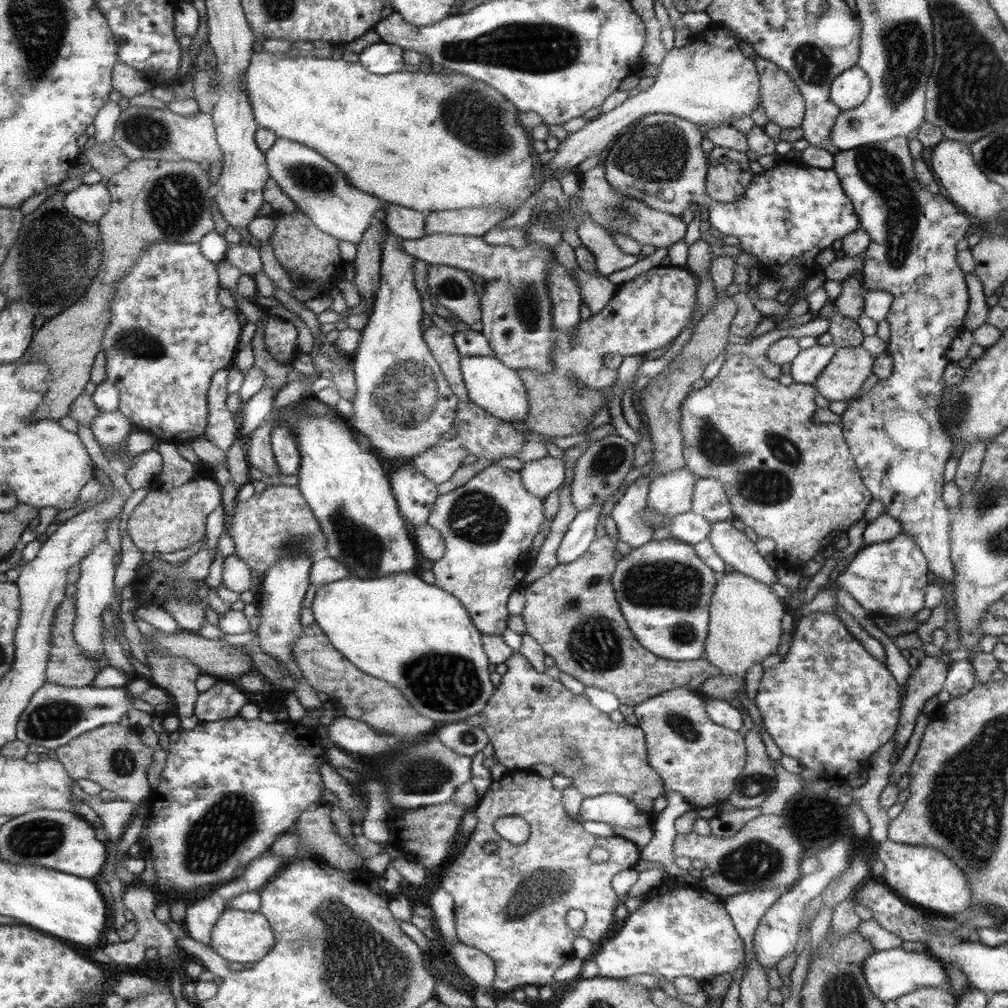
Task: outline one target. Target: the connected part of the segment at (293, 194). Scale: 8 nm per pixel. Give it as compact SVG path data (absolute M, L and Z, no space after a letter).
M276 138L265 156L271 180L275 180L281 192L293 201L296 209L306 214L311 223L323 232L329 233L338 241L351 242L355 244L355 248L367 227L378 217L379 209L387 206L386 203L375 199L375 196L356 189L343 176L337 165L315 150L307 149L303 144Z

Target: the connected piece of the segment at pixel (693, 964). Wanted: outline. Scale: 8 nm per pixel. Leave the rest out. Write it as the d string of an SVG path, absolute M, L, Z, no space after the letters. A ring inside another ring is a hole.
M667 875L642 900L593 956L599 976L621 979L633 974L650 974L670 981L686 976L703 983L719 974L733 974L742 962L742 940L730 914L723 910L723 898L691 890L691 886L679 884L677 878Z

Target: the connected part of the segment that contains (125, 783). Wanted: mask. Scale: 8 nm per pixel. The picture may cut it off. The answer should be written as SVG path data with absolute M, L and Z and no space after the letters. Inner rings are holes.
M105 724L101 728L85 732L56 751L56 758L65 765L71 778L88 778L103 786L105 790L116 793L117 798L125 802L142 802L151 796L147 783L146 770L151 764L153 749L141 744L137 729L117 724Z

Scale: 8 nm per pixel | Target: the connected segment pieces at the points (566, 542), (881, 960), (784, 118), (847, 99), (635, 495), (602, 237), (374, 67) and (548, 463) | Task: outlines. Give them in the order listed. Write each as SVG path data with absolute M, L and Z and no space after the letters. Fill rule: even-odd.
M603 499L587 507L582 511L577 511L573 520L569 522L567 530L561 539L561 543L556 550L556 560L558 564L570 564L582 556L595 540L595 523L599 510L603 504Z
M900 946L869 954L861 966L865 984L871 988L871 992L881 1003L887 1002L887 1000L894 1001L907 995L907 992L913 992L919 988L939 988L939 990L945 990L953 995L946 970L947 967L931 953L927 953L925 950L907 951L901 949Z
M755 57L761 88L760 104L765 117L779 129L800 128L804 116L804 101L789 76L771 61Z
M856 65L837 76L830 85L829 98L840 110L859 107L870 93L870 78Z
M639 476L625 489L611 509L610 516L615 522L618 540L629 545L631 549L640 548L649 542L653 534L645 525L645 519L641 519L649 490L649 478Z
M588 218L579 223L576 227L576 233L577 237L581 239L581 244L593 255L595 269L599 271L599 276L607 277L612 272L633 267L633 264L641 258L639 254L623 252L606 234L602 225L595 224Z
M380 40L359 52L358 64L362 65L367 72L378 76L399 73L403 71L405 64L403 49Z
M549 454L539 460L533 460L533 462L521 462L521 468L517 472L519 472L523 487L527 492L543 498L549 492L559 488L565 478L562 460L553 458Z

